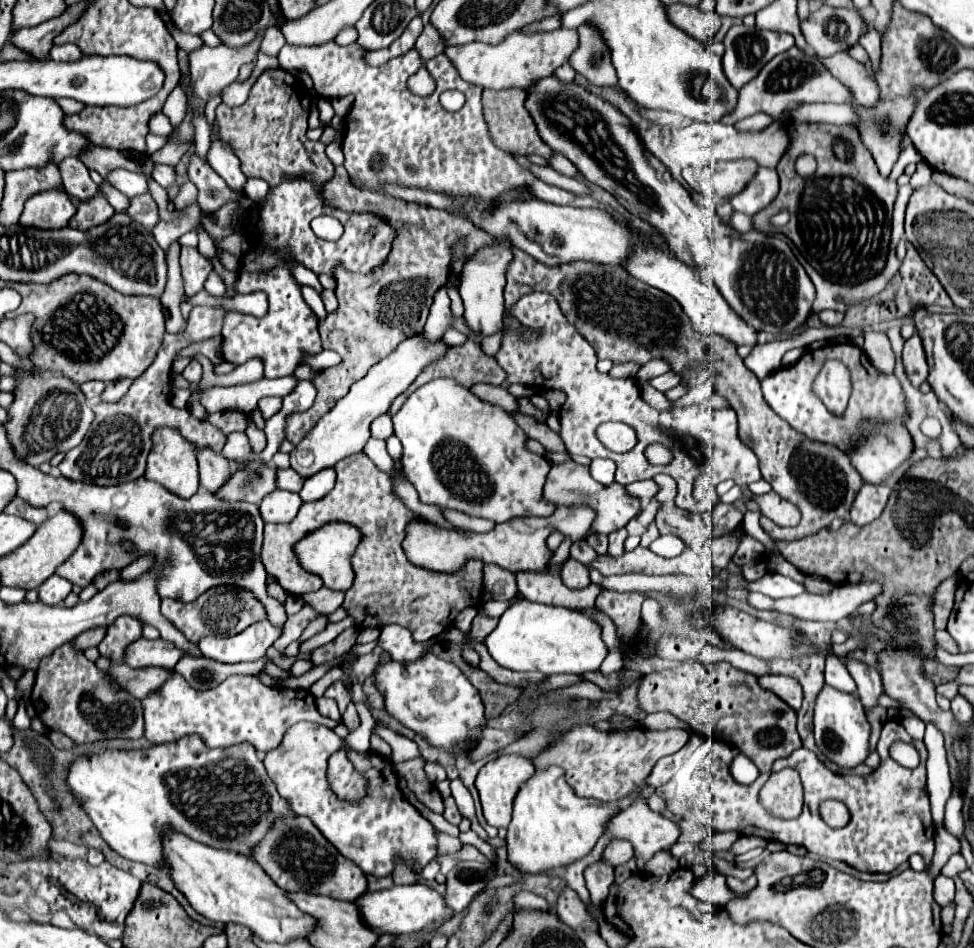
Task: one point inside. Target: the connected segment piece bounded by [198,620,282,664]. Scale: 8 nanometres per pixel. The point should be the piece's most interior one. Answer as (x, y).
(251, 645)

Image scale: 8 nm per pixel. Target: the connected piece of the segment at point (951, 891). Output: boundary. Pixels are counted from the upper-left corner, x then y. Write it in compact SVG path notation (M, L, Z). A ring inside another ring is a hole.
M938 876L936 882L934 882L934 900L944 908L948 906L955 897L955 883L952 878L946 878L946 876Z

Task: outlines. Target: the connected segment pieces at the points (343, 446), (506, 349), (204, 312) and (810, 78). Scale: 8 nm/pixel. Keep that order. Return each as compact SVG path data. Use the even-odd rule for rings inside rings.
M416 334L406 338L398 348L374 364L368 374L352 384L350 392L336 402L336 406L318 420L318 424L310 430L310 436L306 436L292 452L290 452L290 464L294 470L298 470L302 476L312 476L314 472L334 466L338 460L362 452L364 444L370 438L370 422L382 414L388 412L390 404L394 402L396 396L408 390L408 386L416 380L416 376L432 362L442 358L450 346L438 338L438 340L428 340L424 334Z
M532 292L528 296L522 296L512 312L528 328L544 328L544 332L534 342L522 342L520 338L516 338L514 332L504 330L504 342L496 352L496 360L506 370L508 384L518 382L534 388L560 388L568 394L560 410L560 436L568 448L568 454L614 460L618 468L618 484L652 480L656 474L664 472L672 476L678 484L676 504L690 512L696 512L696 504L692 504L692 486L700 474L720 478L718 482L730 478L738 486L748 486L750 482L760 480L758 456L740 440L736 412L732 408L704 410L700 406L686 406L672 412L658 412L642 400L640 390L632 378L616 380L596 370L598 360L594 348L584 340L584 336L578 334L574 324L566 320L560 310L560 304L554 300L552 294ZM608 420L630 424L636 430L638 442L632 452L614 454L598 442L594 430L598 428L598 424ZM650 442L668 444L674 452L674 460L666 466L648 464L644 458L644 448Z
M194 306L186 320L186 328L182 332L164 336L162 348L158 350L158 356L154 358L150 368L138 380L134 380L130 390L116 404L108 404L108 402L92 404L92 410L96 416L90 424L90 430L86 432L82 444L78 444L74 450L70 450L64 456L64 460L58 464L60 472L70 480L78 480L78 482L86 482L86 484L100 484L100 486L114 486L114 484L136 480L136 478L144 476L146 456L152 448L150 434L158 426L180 428L182 436L186 436L186 440L190 440L196 448L210 446L220 452L226 442L226 434L216 430L206 420L192 418L186 410L174 408L170 404L168 390L172 388L172 384L170 384L172 360L178 356L178 352L192 342L206 340L206 338L220 334L224 316L226 316L226 310L220 306Z
M796 46L774 56L760 72L754 80L750 80L746 86L742 86L740 90L740 98L738 98L738 108L734 112L734 116L726 116L726 120L722 120L724 124L736 124L738 120L752 116L756 112L766 112L770 116L774 116L774 120L778 120L778 116L786 110L786 108L794 108L798 104L810 104L810 102L836 102L836 104L844 104L850 98L850 90L844 88L844 84L840 80L836 80L834 76L830 76L830 72L826 68L822 68L822 64L798 50Z

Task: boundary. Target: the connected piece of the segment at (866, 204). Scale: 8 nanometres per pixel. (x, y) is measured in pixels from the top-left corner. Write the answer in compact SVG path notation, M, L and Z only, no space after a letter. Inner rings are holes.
M802 124L790 126L790 134L790 152L778 162L780 192L764 210L752 216L754 230L764 234L776 230L788 236L812 268L834 284L860 284L878 276L886 266L890 250L892 210L898 184L878 172L872 154L858 140L858 132L852 126ZM834 140L848 140L852 146L852 158L848 162L834 156ZM802 154L812 154L818 162L816 172L806 178L794 170ZM782 208L788 208L790 222L776 228L770 218Z

